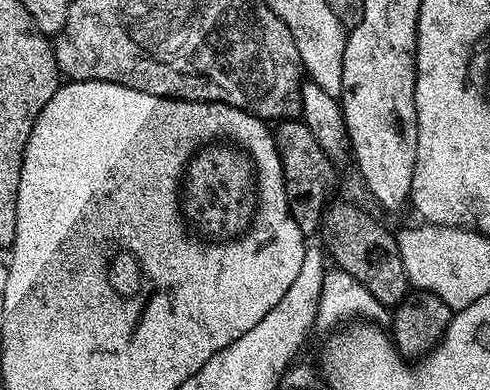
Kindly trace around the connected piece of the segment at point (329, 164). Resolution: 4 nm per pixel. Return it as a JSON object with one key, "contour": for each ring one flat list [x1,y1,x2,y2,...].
{"contour":[[283,119,274,126,275,142,283,164,283,182,287,192,287,210,305,235,318,234,323,227,323,215,335,189,336,162,317,143,317,135,309,131,302,119]]}

